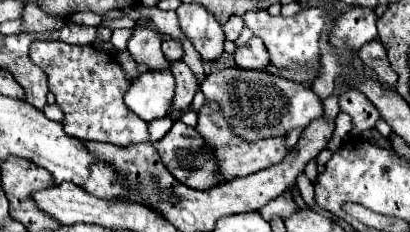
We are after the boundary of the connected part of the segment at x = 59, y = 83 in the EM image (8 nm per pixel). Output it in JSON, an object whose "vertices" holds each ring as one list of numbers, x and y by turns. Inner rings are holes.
{"vertices":[[60,40,30,44,30,58,48,76,48,88,64,112,64,132,78,140,98,140,116,146,130,146,148,140,148,126,124,104,124,92,130,80,114,54,100,52,94,46,72,46]]}

